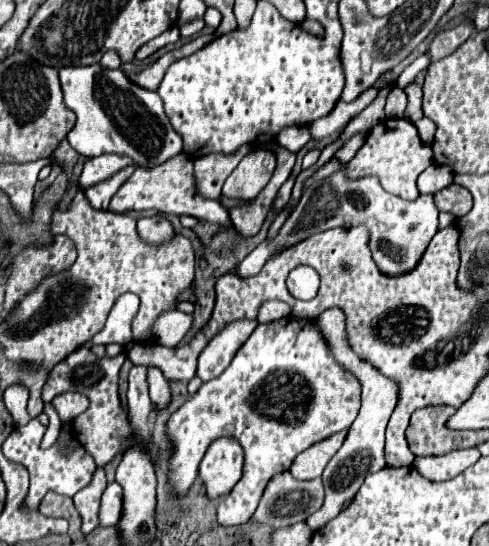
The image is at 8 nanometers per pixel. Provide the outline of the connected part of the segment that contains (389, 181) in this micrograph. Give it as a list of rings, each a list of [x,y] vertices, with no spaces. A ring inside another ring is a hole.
[[[405,118],[388,119],[390,126],[386,123],[378,124],[368,133],[366,143],[360,147],[356,157],[346,165],[348,175],[350,177],[376,175],[376,177],[380,177],[380,183],[388,193],[412,201],[420,195],[418,187],[416,187],[416,179],[432,163],[432,149],[430,149],[430,145],[420,141],[416,127],[410,121],[406,121]],[[416,153],[420,153],[418,159],[416,159]]]

